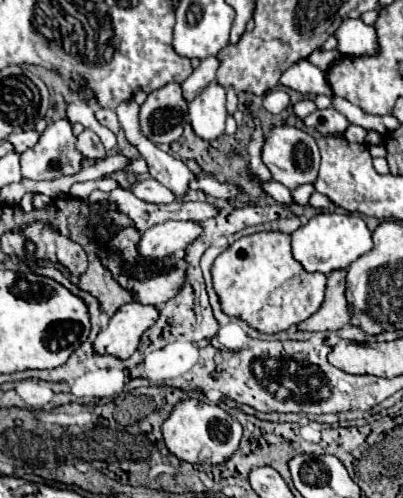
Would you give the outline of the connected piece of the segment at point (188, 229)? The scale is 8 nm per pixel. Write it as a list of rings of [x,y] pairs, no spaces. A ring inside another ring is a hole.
[[[167,220],[143,232],[137,244],[137,250],[145,258],[173,256],[175,252],[185,250],[201,232],[203,228],[197,222]]]

